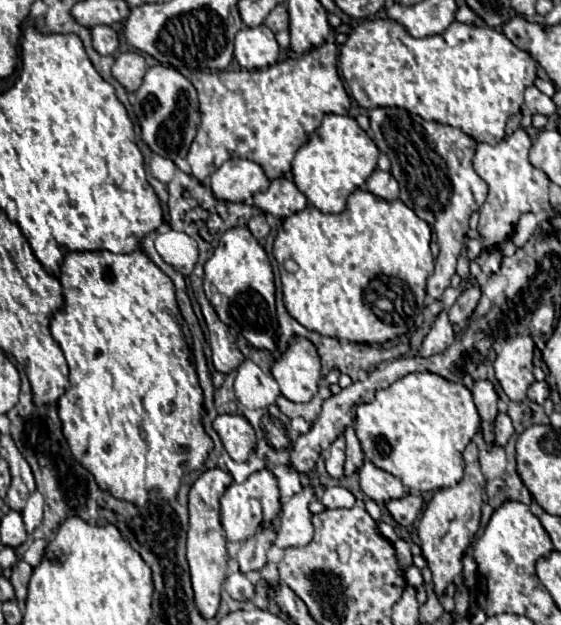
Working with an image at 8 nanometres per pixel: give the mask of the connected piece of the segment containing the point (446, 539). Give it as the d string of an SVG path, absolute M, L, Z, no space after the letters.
M470 442L470 446L466 446L464 462L466 462L464 478L454 488L438 490L434 494L434 498L428 502L428 506L420 518L420 524L418 524L422 556L426 558L428 568L432 572L434 592L438 598L442 598L444 590L454 582L456 576L462 574L462 556L480 526L480 508L482 508L480 492L484 490L484 476L478 466L478 448L474 442Z

